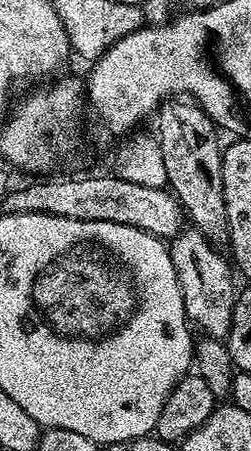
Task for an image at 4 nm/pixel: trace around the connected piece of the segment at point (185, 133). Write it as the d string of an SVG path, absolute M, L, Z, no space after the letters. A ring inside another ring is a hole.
M176 97L166 100L159 107L157 119L158 125L154 131L164 157L164 173L169 190L181 203L185 218L195 230L201 232L213 247L229 248L230 230L222 176L224 143L218 140L219 132L214 120L207 117L206 111L193 100Z

